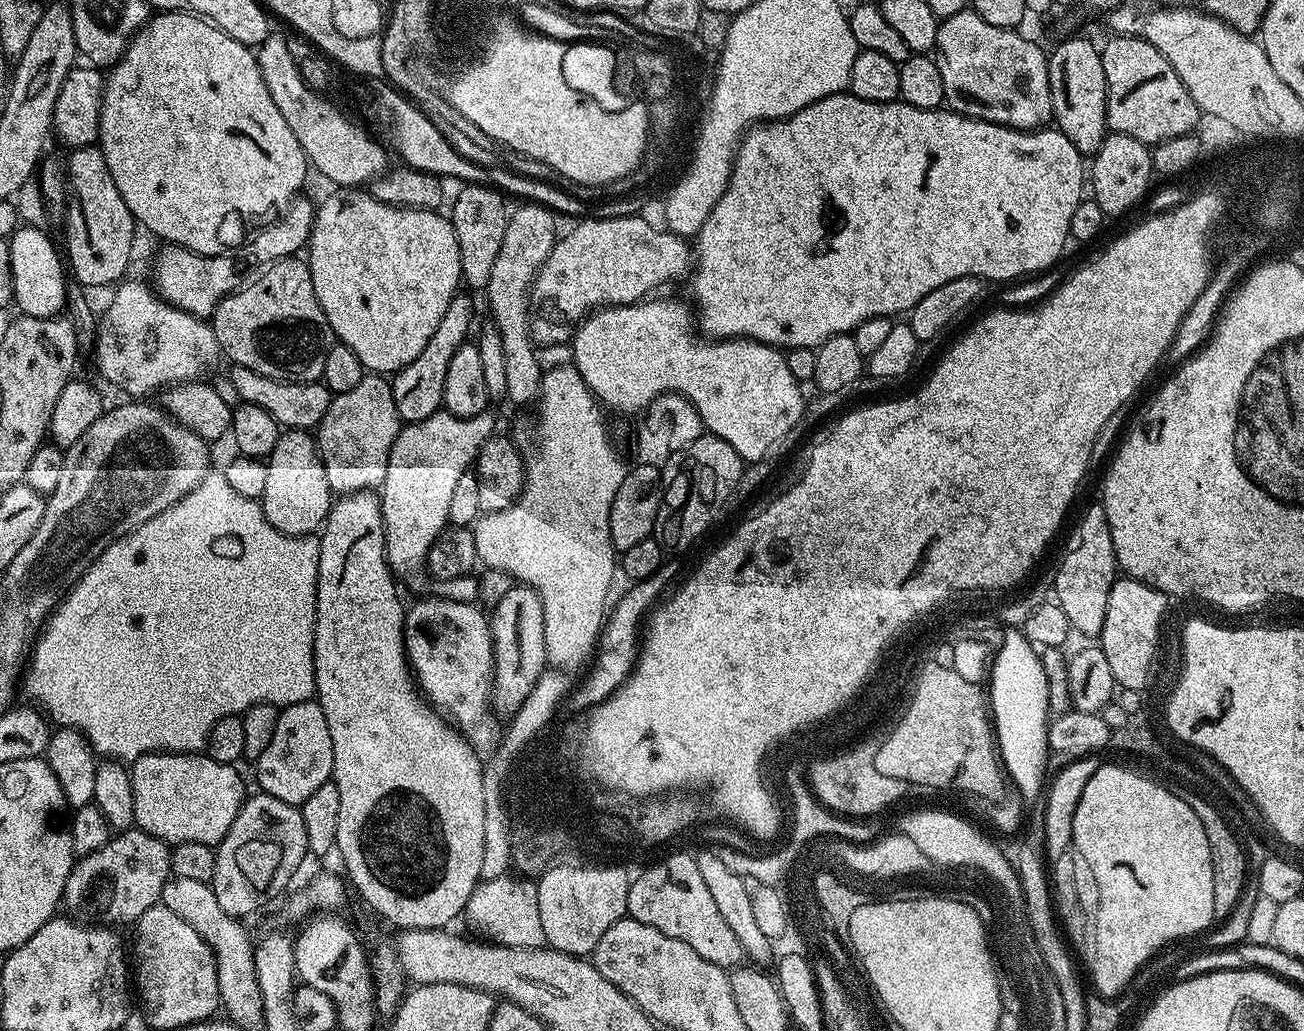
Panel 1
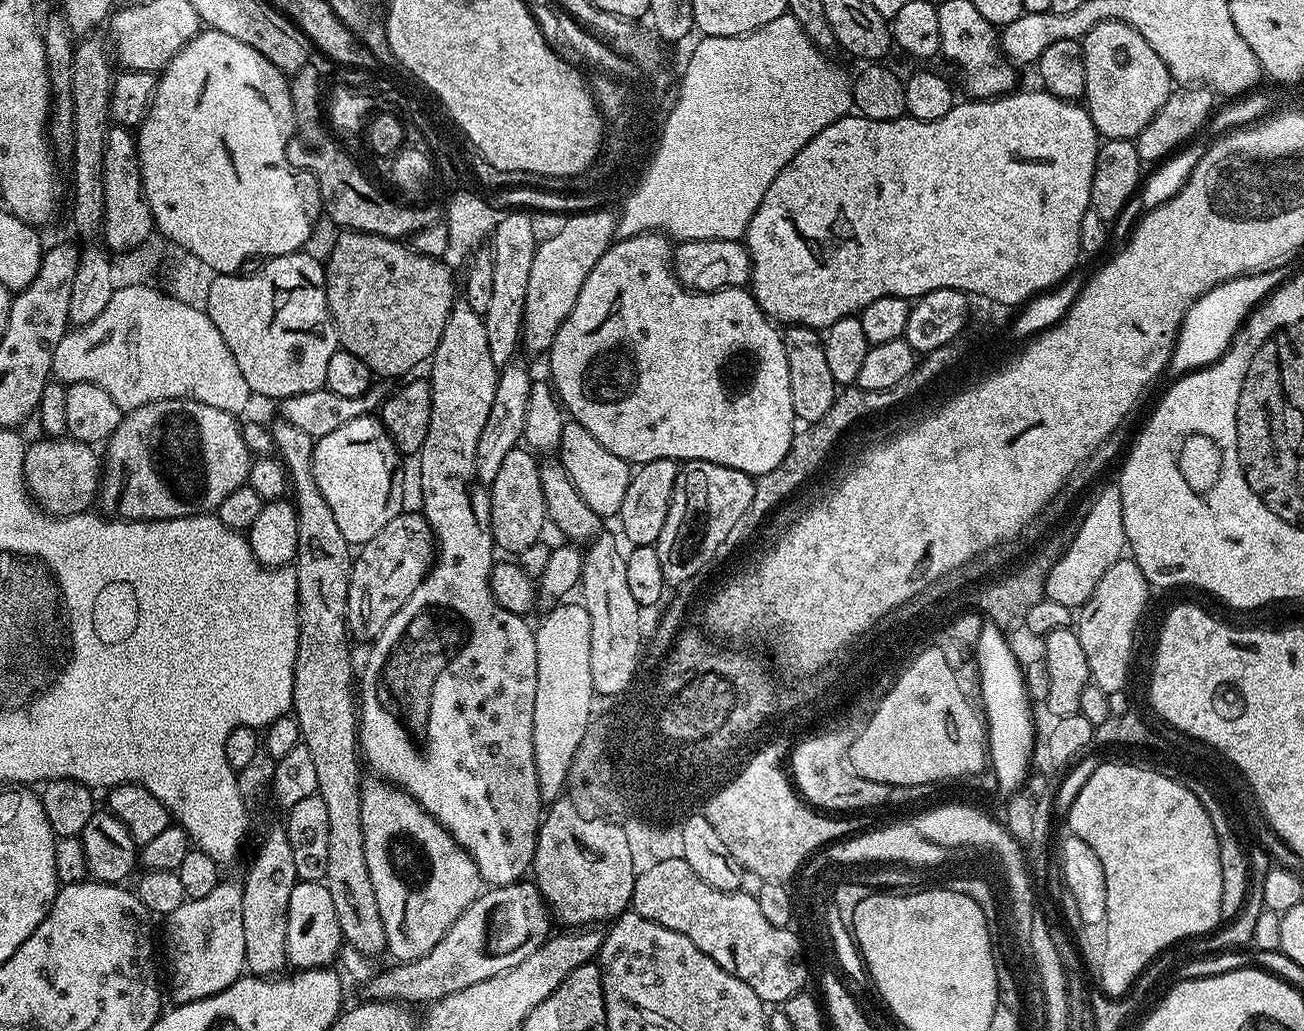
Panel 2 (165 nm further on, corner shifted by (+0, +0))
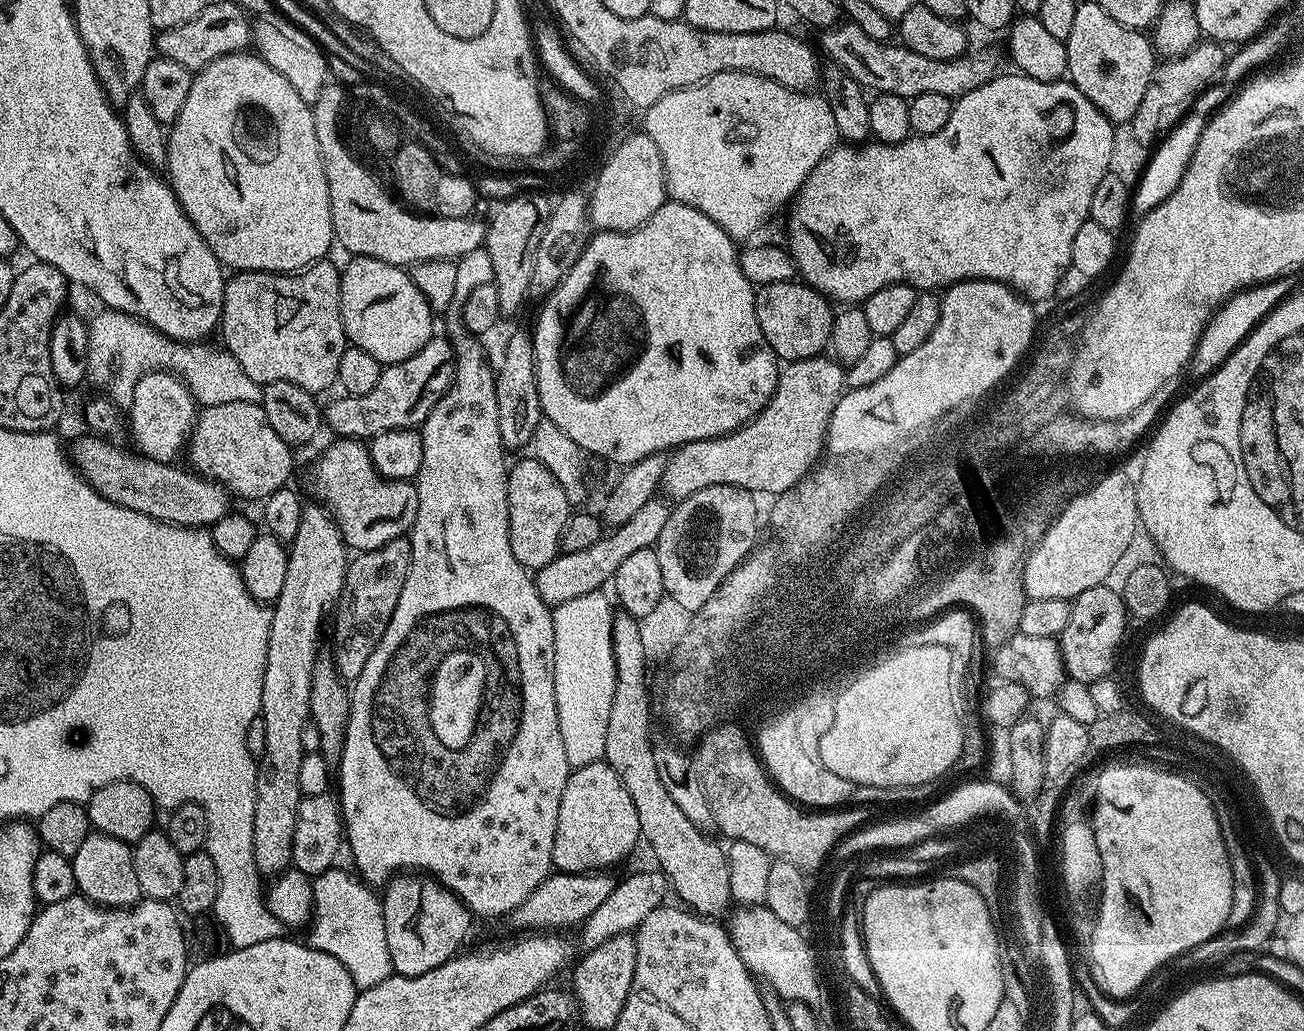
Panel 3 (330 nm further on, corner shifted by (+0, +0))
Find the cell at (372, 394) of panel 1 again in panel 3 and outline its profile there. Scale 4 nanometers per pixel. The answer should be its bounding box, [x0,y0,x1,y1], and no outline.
[312,438,418,553]

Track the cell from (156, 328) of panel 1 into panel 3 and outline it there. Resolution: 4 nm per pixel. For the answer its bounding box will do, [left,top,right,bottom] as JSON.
[88,309,263,409]

